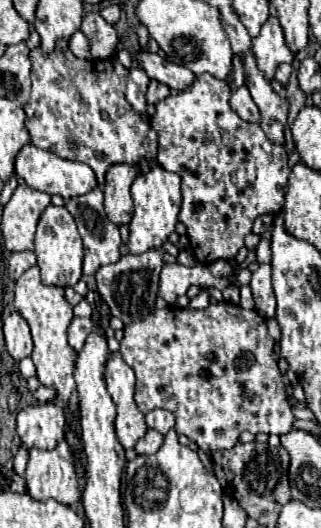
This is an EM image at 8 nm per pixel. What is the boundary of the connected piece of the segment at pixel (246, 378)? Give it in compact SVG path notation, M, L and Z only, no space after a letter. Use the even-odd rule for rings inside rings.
M218 303L202 311L154 309L146 319L128 323L120 353L136 373L136 405L142 413L168 409L176 415L176 433L188 435L200 449L232 449L244 431L284 435L292 429L294 415L284 395L278 363L272 357L274 339L266 331L266 319L240 305Z

